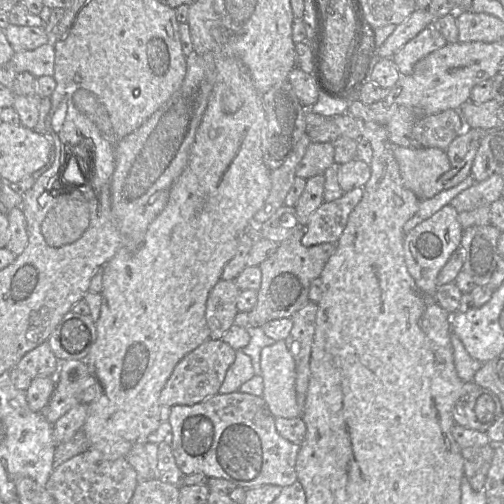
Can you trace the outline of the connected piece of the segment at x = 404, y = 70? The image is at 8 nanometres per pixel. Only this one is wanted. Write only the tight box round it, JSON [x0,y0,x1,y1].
[392,26,447,75]

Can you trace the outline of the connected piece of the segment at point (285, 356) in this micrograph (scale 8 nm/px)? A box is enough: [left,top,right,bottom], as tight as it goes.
[260,340,301,418]

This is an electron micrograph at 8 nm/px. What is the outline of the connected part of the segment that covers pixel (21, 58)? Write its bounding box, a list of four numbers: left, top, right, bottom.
[11,42,55,78]

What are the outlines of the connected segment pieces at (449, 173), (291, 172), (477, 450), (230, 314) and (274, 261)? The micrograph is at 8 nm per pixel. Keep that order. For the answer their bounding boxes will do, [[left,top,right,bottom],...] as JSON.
[[394,140,480,200],[254,133,311,225],[461,446,495,491],[205,279,240,339],[248,228,337,327]]

